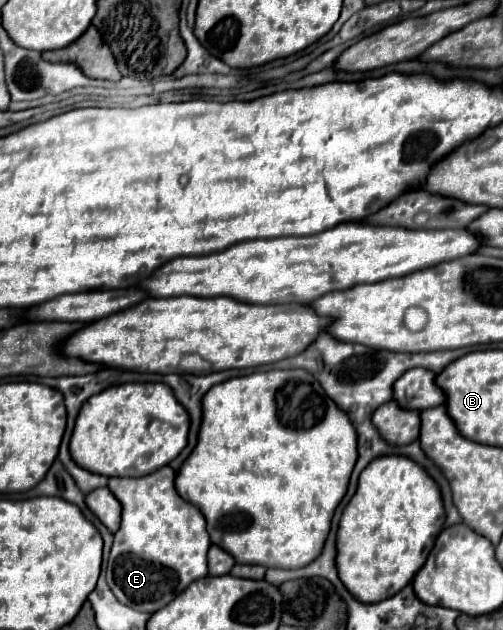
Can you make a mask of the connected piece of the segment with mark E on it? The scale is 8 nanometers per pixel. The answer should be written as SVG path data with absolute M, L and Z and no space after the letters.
M162 467L144 477L112 477L110 491L122 503L122 525L114 535L106 581L120 603L156 613L180 595L192 581L206 577L210 537L202 513L176 493L176 473Z

